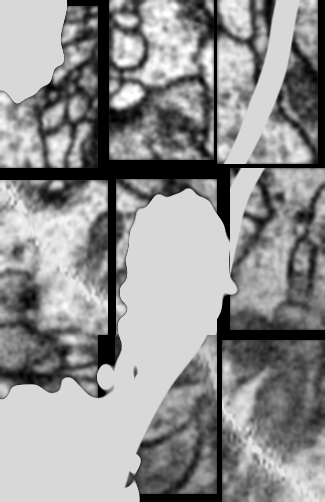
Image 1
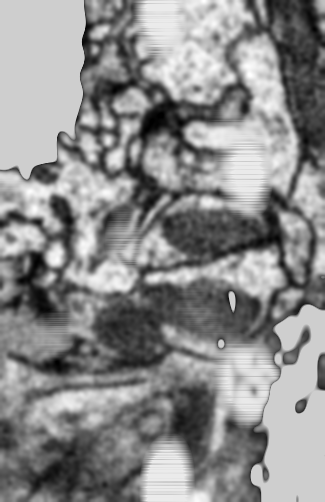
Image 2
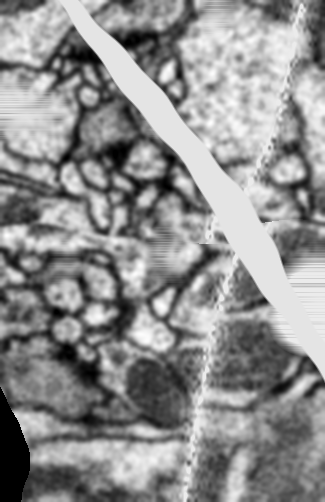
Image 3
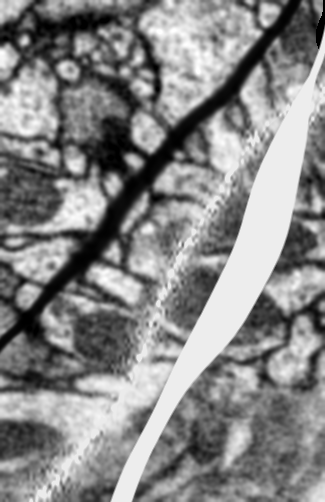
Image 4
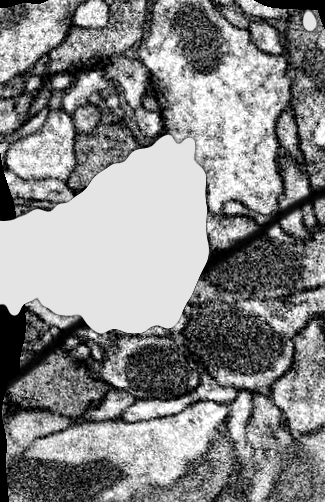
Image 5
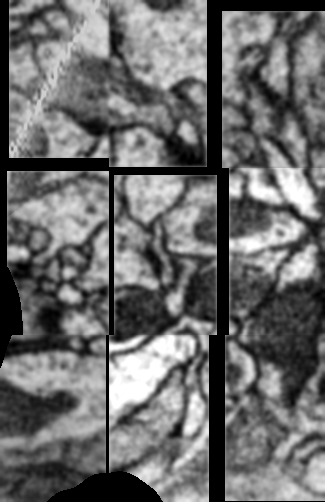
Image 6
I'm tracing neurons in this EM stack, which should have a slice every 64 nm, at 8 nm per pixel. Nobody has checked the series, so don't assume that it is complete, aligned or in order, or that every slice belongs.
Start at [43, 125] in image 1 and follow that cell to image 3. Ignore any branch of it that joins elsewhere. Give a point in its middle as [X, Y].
[95, 173]

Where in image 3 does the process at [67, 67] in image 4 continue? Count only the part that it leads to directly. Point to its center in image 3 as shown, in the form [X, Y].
[91, 98]

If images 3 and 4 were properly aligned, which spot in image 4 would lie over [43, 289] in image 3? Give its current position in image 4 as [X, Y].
[18, 261]

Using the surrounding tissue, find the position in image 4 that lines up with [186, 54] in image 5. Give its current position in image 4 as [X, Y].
[190, 28]

